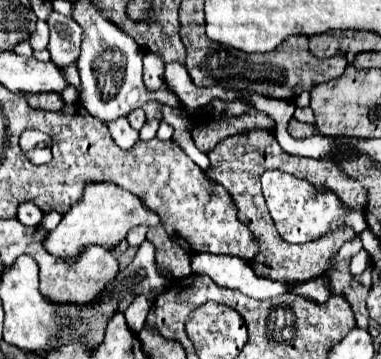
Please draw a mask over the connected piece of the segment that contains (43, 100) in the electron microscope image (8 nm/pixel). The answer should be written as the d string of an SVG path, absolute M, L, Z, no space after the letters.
M26 92L24 94L28 104L32 108L40 108L40 110L62 110L64 106L64 100L60 94L54 94L54 92L38 92L38 94L32 94L32 92Z

